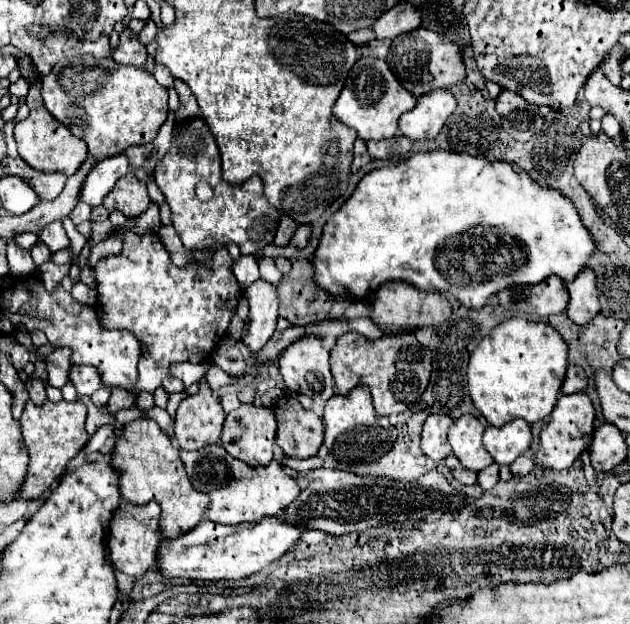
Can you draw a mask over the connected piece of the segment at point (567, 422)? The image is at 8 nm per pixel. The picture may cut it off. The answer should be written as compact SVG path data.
M577 392L577 394L561 394L547 426L541 430L541 444L535 456L535 462L539 466L545 466L549 470L565 470L569 468L583 450L587 450L591 446L593 440L593 430L595 430L595 408L593 402L589 398L589 394L585 392Z

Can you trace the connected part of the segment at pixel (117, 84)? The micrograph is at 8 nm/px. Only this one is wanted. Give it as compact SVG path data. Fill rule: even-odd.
M75 56L71 60L55 64L55 68L41 78L41 96L45 108L77 138L83 138L87 142L89 156L95 160L123 154L129 146L153 142L167 118L167 90L155 80L155 76L143 68L115 64L111 58Z

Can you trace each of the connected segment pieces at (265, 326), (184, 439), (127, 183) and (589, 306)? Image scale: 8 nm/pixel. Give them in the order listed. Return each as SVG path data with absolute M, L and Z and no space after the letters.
M257 280L245 290L245 296L249 300L249 320L245 322L243 340L245 340L245 346L257 352L265 346L265 342L275 332L277 316L279 316L277 314L279 294L275 284Z
M201 382L199 392L185 398L175 416L175 440L181 450L219 444L225 412L213 392Z
M133 172L119 178L113 190L103 198L103 206L109 212L119 210L127 218L139 216L141 212L147 210L149 204L151 204L151 198L147 194L147 186L141 184Z
M585 268L583 274L579 274L573 282L567 284L567 290L571 296L567 316L579 326L589 324L601 312L595 272L591 268Z

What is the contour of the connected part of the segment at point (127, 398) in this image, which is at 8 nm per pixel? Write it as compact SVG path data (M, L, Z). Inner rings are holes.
M113 388L111 390L111 398L109 398L109 414L115 414L121 408L131 408L133 406L133 394L131 392L123 392L121 388Z

